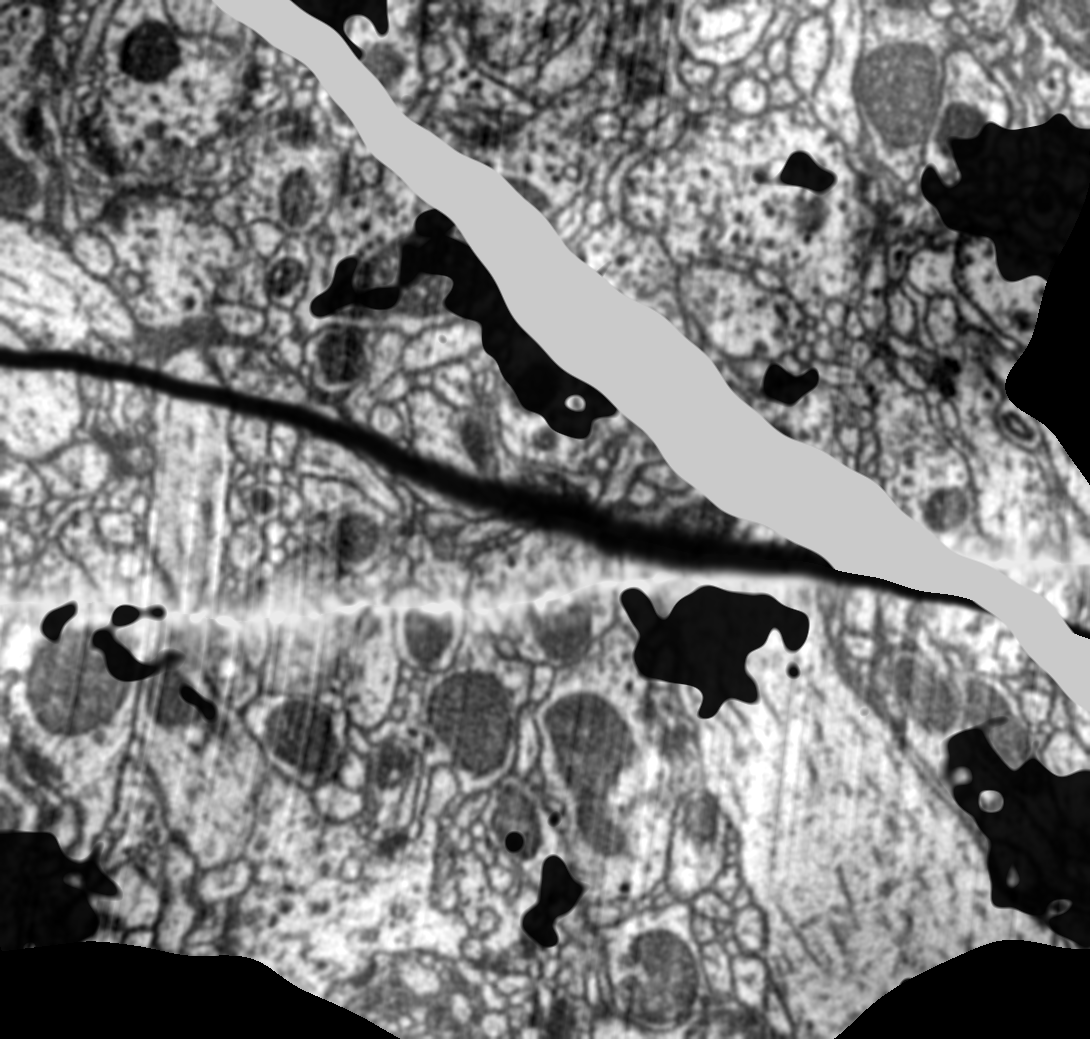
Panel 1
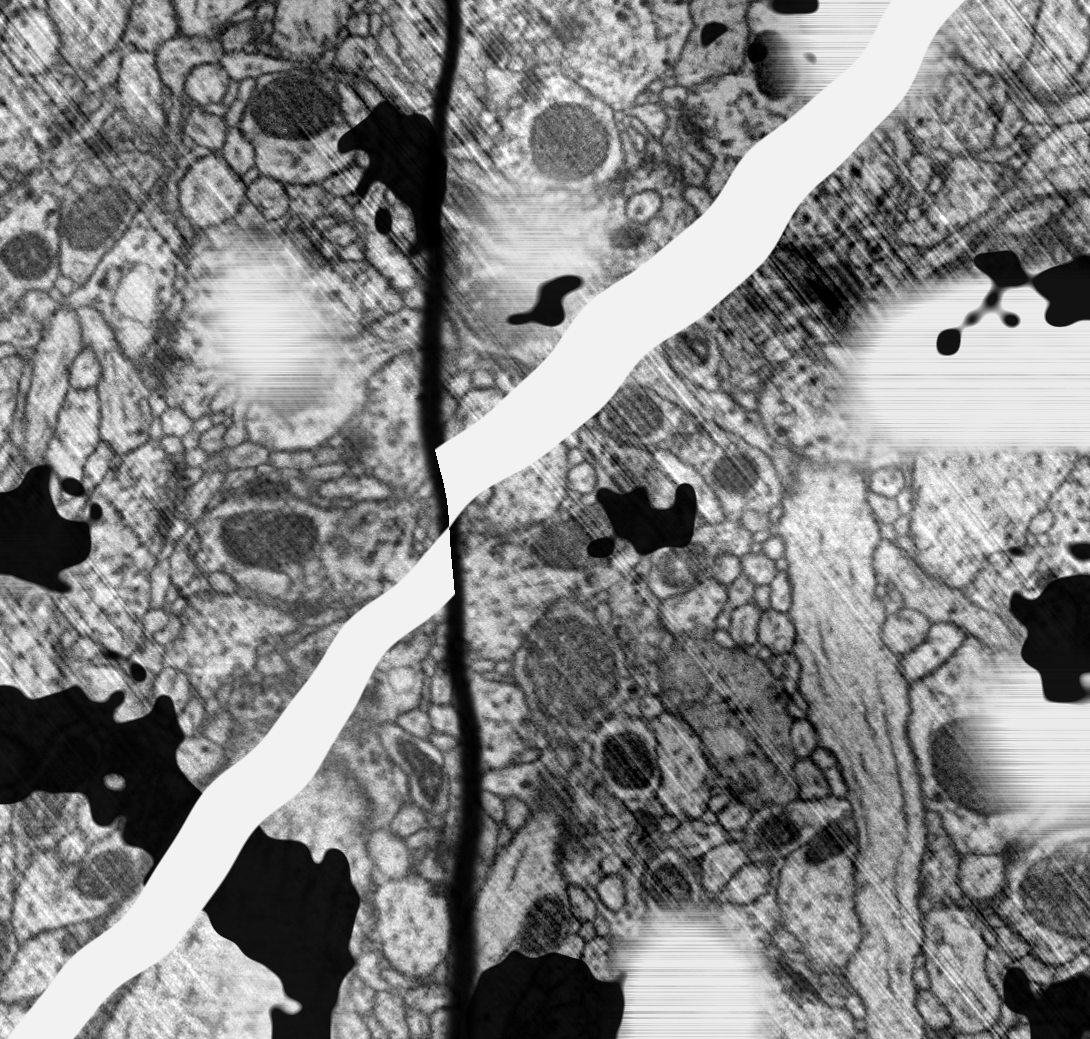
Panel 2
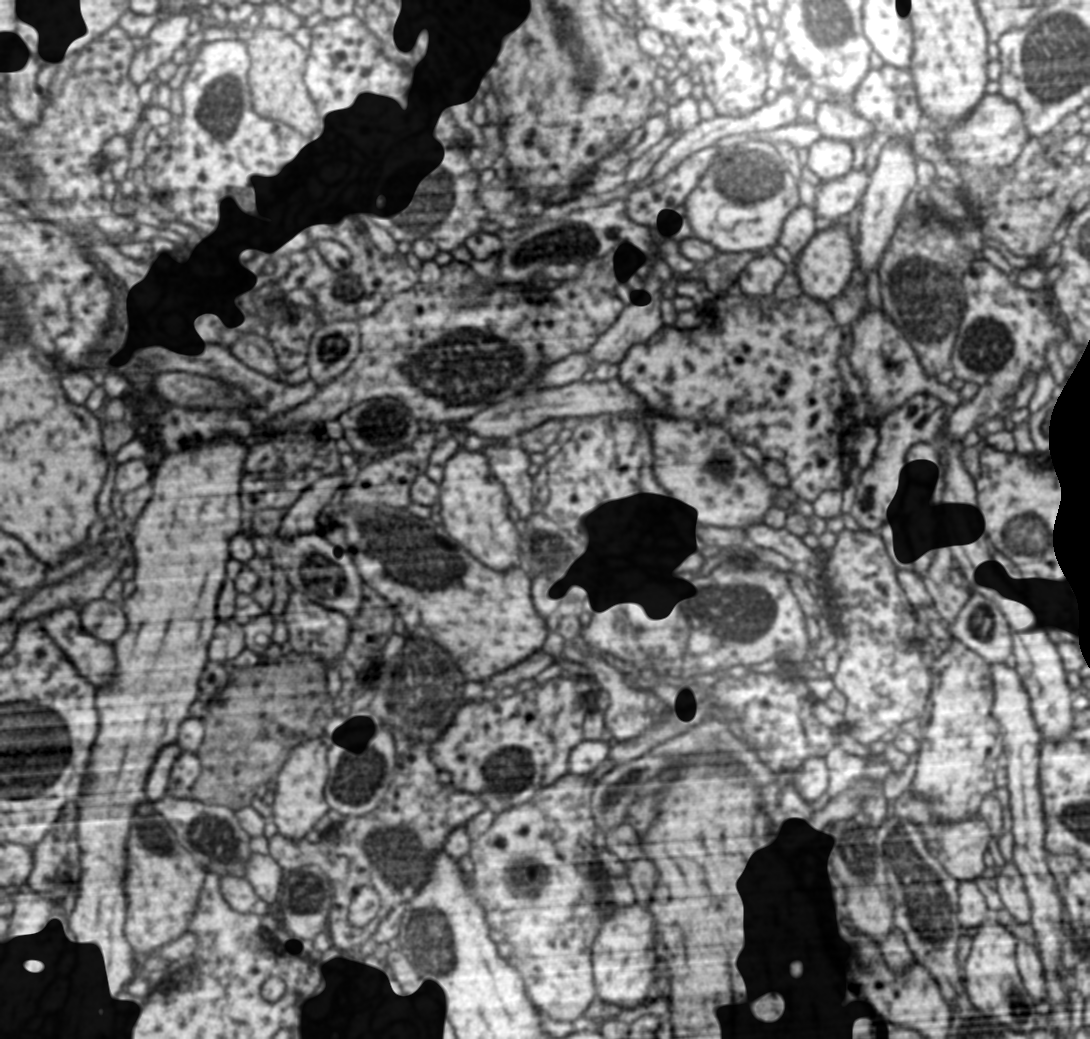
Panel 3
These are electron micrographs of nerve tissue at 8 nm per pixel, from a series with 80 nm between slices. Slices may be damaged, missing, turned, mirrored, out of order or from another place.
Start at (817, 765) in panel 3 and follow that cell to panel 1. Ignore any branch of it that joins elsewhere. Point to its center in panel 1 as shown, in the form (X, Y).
(859, 611)

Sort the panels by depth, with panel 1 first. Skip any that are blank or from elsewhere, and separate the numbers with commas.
1, 3, 2

